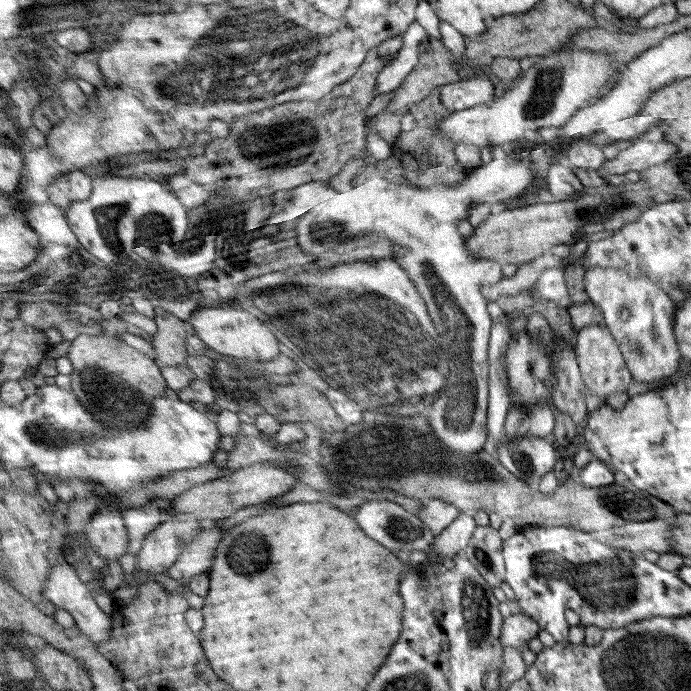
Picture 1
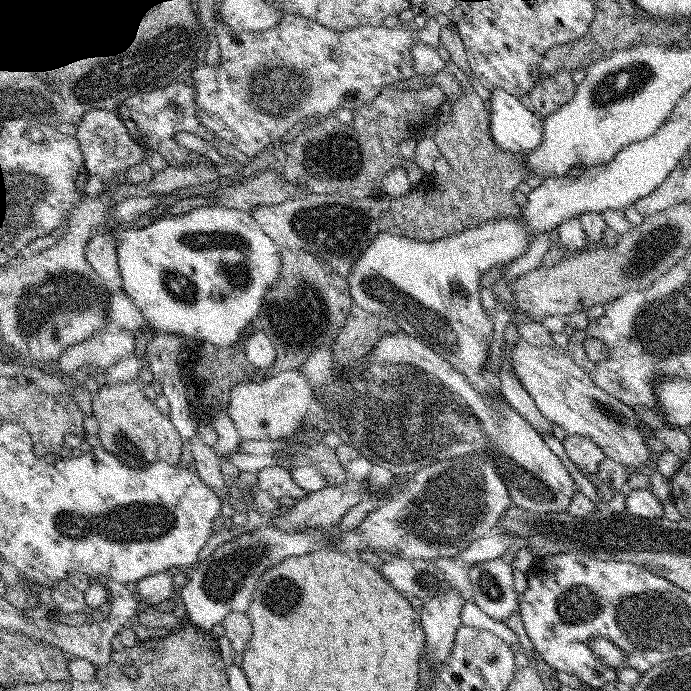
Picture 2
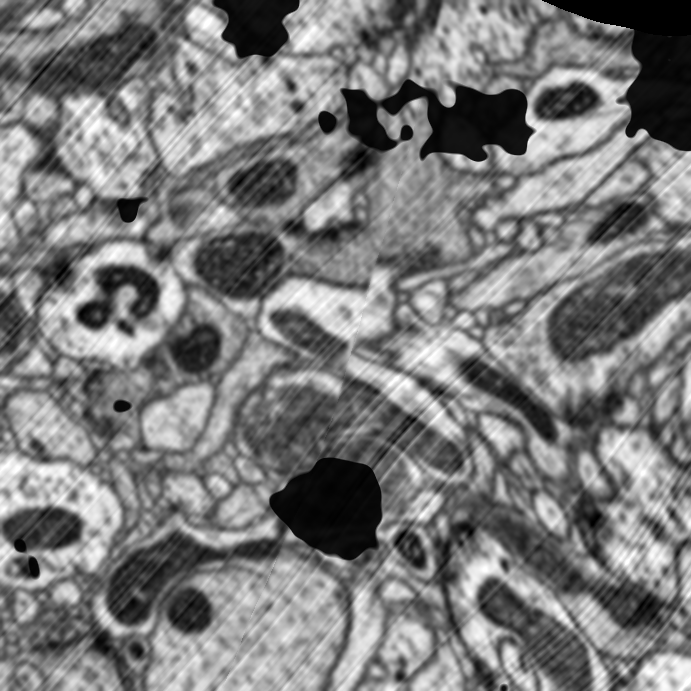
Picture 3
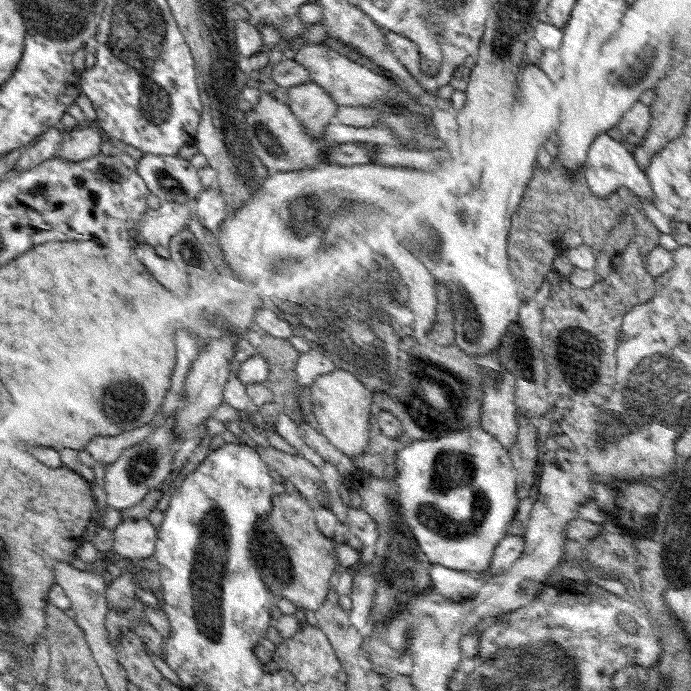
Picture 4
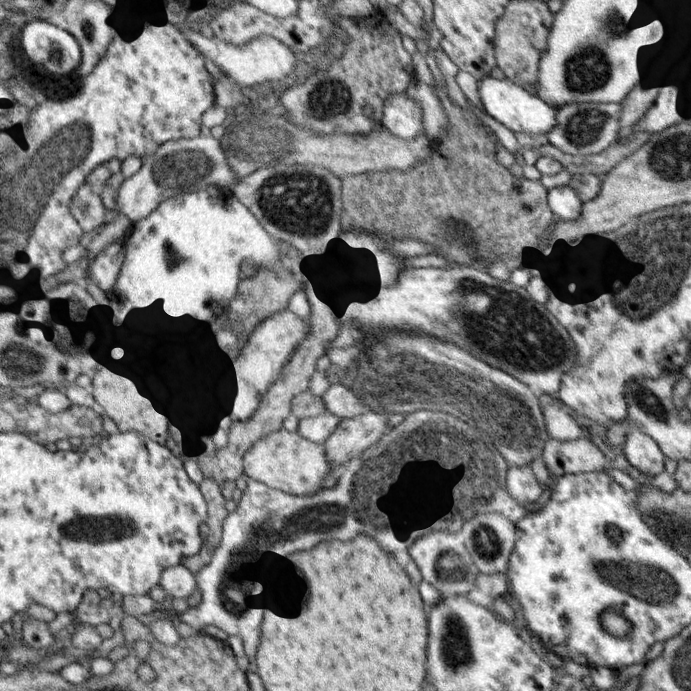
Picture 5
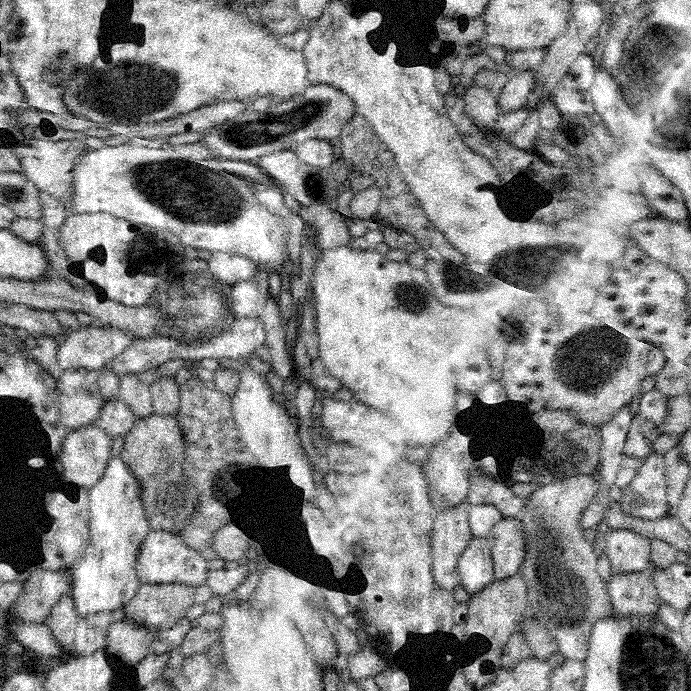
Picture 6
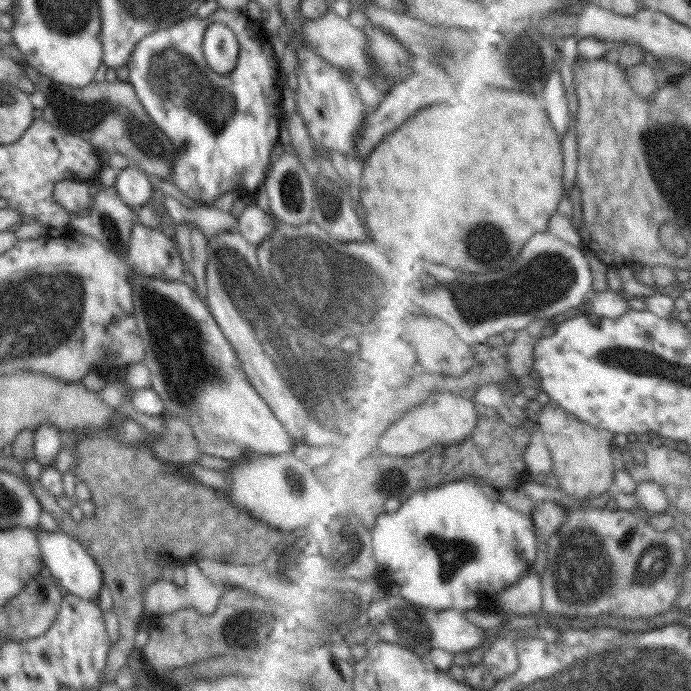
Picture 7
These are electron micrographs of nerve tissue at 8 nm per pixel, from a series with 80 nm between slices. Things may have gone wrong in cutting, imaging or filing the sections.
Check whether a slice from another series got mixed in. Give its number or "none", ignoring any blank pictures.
6

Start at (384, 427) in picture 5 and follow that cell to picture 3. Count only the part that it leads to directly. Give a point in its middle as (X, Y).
(250, 503)

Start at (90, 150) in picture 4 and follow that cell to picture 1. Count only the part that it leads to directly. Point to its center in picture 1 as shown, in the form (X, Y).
(520, 628)

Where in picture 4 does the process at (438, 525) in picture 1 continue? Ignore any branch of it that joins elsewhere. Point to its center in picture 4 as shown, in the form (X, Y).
(209, 207)

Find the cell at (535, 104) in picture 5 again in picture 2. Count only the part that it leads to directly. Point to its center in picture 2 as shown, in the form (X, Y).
(515, 128)

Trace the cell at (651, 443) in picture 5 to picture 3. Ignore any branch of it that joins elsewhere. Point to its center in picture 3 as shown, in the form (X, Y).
(549, 513)

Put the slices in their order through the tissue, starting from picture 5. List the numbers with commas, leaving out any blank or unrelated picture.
5, 7, 3, 2, 4, 1

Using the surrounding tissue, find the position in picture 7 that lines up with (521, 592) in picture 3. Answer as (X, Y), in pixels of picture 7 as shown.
(194, 120)

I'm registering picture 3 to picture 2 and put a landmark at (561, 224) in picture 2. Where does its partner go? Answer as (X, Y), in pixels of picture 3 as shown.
(500, 233)

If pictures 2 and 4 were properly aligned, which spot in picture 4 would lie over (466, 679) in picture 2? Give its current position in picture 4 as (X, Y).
(89, 202)

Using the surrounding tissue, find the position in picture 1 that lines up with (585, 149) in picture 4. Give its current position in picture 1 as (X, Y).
(485, 108)

